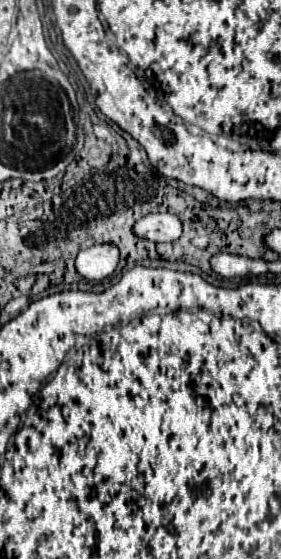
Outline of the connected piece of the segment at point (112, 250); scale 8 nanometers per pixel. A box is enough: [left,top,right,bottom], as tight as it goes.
[76,244,118,280]

